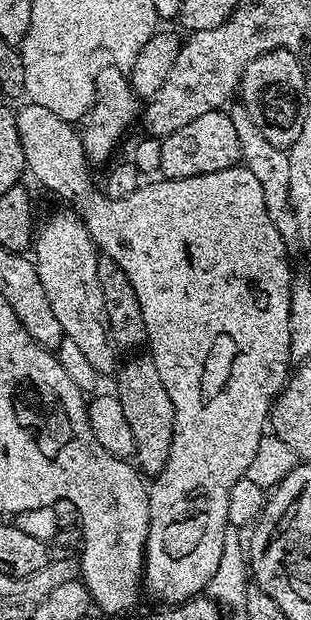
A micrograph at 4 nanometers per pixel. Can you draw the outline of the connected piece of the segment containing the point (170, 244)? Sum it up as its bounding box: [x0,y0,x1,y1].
[16,103,291,603]

